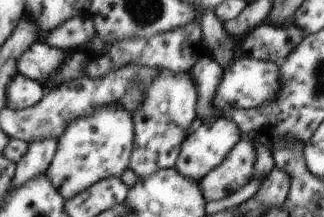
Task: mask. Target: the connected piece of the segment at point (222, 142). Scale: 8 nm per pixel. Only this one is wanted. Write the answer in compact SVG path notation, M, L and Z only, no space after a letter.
M220 117L204 122L182 142L174 169L186 179L198 182L219 166L241 140L239 127Z

